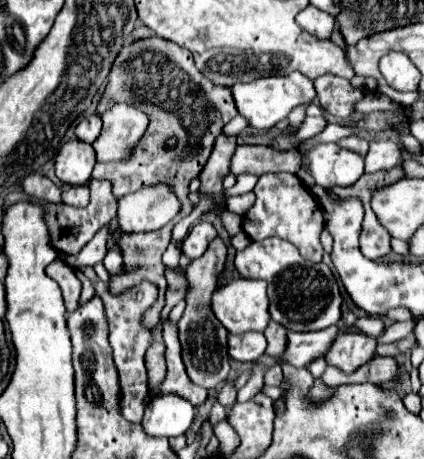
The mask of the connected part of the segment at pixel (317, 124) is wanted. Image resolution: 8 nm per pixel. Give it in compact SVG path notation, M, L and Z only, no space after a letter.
M306 116L306 118L304 118L304 122L300 124L298 132L296 132L296 140L298 140L298 142L302 142L302 140L308 140L308 138L312 138L312 136L320 134L320 132L324 130L324 126L326 126L326 124L328 124L328 120L326 120L324 116L320 116L320 118Z

